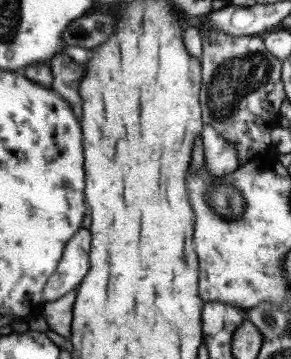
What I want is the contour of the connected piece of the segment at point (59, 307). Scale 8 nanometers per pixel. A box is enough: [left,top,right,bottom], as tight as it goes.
[37,285,79,339]

